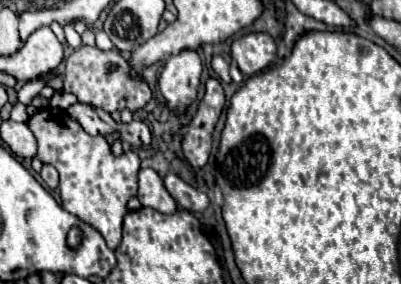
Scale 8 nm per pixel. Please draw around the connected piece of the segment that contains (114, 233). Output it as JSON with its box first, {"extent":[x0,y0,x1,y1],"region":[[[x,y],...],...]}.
{"extent":[28,108,140,250],"region":[[[42,108],[30,116],[28,126],[38,140],[38,154],[44,164],[50,164],[60,174],[62,208],[96,228],[110,250],[116,250],[122,240],[122,220],[128,214],[128,200],[136,196],[136,176],[140,170],[138,154],[124,152],[114,156],[104,136],[90,136],[84,128],[56,108]]]}

